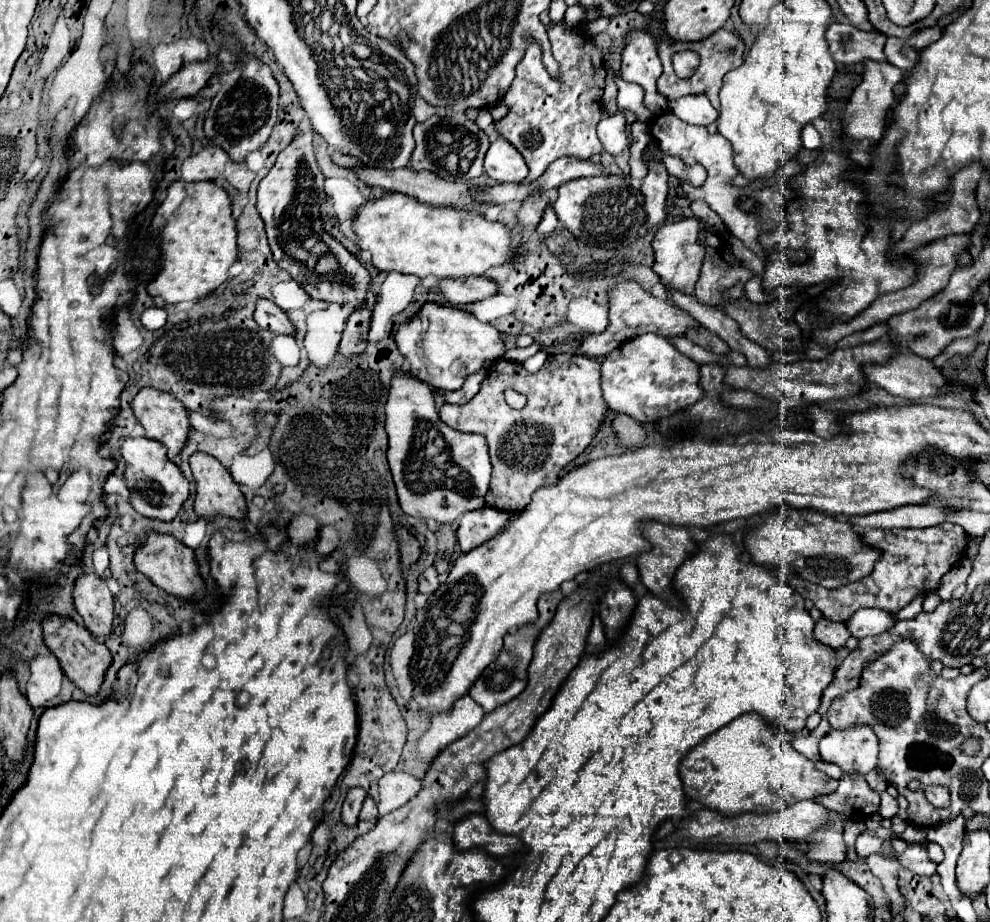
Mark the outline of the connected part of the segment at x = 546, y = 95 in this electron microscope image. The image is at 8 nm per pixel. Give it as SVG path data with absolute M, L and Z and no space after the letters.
M565 20L549 24L549 40L553 46L553 56L561 64L563 78L553 80L549 76L541 64L541 48L531 38L523 60L515 68L515 80L503 96L509 114L493 122L499 136L511 142L527 160L529 178L525 178L525 182L537 180L551 162L563 156L589 160L593 154L599 154L601 148L595 130L603 116L601 96L605 88L605 70L601 48L583 32L581 24L571 28Z

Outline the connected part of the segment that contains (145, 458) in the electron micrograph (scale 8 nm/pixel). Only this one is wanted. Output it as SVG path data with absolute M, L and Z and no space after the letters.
M123 438L121 456L125 460L125 480L131 492L131 506L147 518L159 518L171 522L181 504L187 500L189 494L189 480L183 476L181 468L167 458L167 450L163 444L151 438Z

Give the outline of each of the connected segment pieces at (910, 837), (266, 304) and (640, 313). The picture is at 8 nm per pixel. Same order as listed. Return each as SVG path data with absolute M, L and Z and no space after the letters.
M909 824L909 828L901 834L901 838L905 840L905 842L921 842L921 840L925 840L925 828L919 828L919 826L915 826L915 824Z
M257 298L253 318L261 328L275 332L275 334L293 334L293 330L295 330L293 324L289 322L287 314L267 298Z
M625 280L615 284L613 288L607 290L607 298L609 298L609 326L605 328L605 332L595 334L595 336L585 336L581 342L581 354L585 356L607 356L609 352L613 352L617 346L621 346L623 342L647 334L647 332L655 332L659 336L681 336L685 334L685 330L693 324L697 324L691 316L687 316L687 312L683 312L681 308L675 308L675 304L669 304L667 300L659 300L655 298L651 292L643 290L639 282L635 280Z

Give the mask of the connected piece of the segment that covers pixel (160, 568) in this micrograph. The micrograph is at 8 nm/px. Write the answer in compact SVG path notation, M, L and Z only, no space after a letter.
M149 532L145 542L135 552L135 568L141 574L145 574L155 586L167 590L173 596L179 596L179 598L191 598L191 596L201 598L203 596L203 580L197 572L193 550L169 534Z

